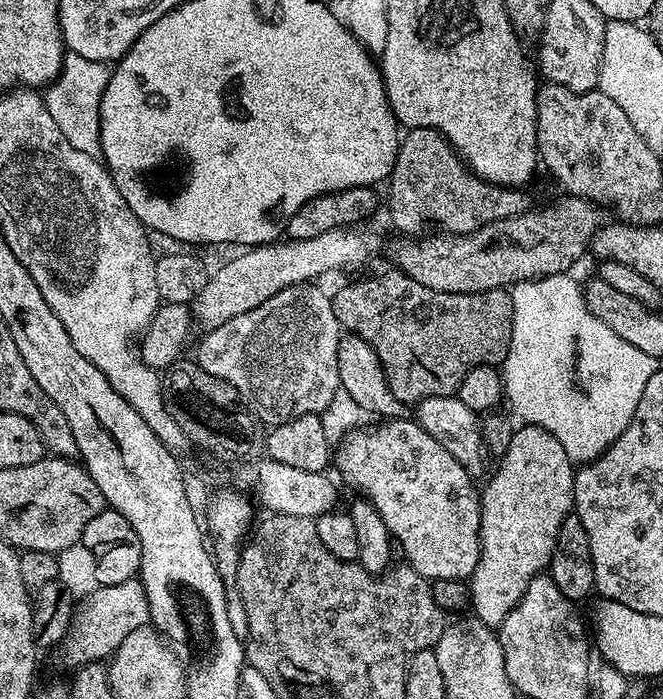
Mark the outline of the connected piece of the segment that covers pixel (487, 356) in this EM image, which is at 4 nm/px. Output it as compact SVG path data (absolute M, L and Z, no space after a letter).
M380 272L357 284L344 284L331 293L332 309L345 333L356 333L374 348L381 359L386 382L393 397L405 406L431 396L454 396L459 393L462 378L478 366L503 365L510 350L514 326L514 302L511 291L495 288L474 294L450 294L430 290L422 282L414 282L405 272Z

